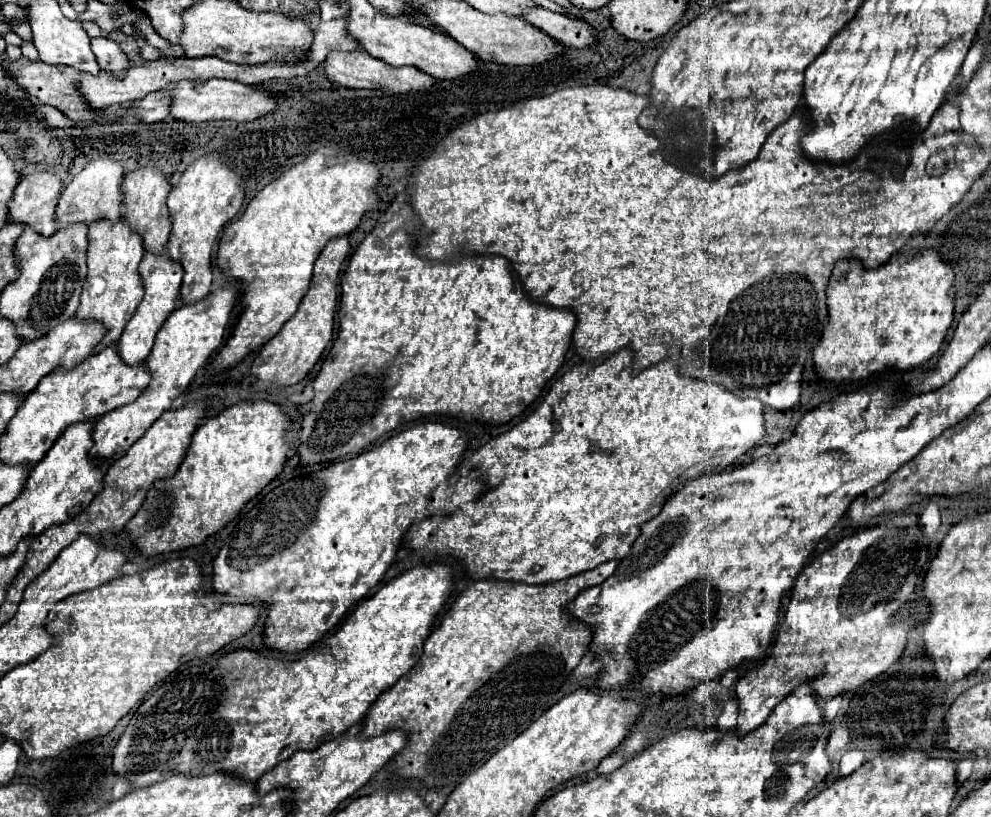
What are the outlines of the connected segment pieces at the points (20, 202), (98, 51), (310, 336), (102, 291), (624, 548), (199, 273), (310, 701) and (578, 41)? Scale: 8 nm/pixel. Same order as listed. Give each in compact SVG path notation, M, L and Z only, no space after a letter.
M35 171L21 177L13 199L9 201L11 221L35 227L41 235L53 235L59 229L55 207L61 195L63 181L55 171Z
M93 37L91 39L91 49L93 49L101 69L113 71L117 77L125 75L125 69L129 67L129 61L127 61L125 53L121 51L121 47L113 39L109 39L109 37Z
M335 237L331 239L325 249L321 251L319 259L315 261L315 273L307 295L301 299L299 309L295 315L281 327L281 331L267 341L251 367L251 373L257 377L257 389L269 389L275 385L293 385L301 381L319 361L325 347L333 339L333 325L335 325L335 307L337 307L337 281L341 265L345 263L351 251L349 237Z
M125 217L117 219L115 223L111 223L109 219L93 221L93 225L89 225L89 241L91 243L87 249L87 255L89 255L87 283L81 293L81 305L75 315L81 319L97 319L97 321L101 319L101 323L105 323L105 327L109 329L109 333L99 343L99 347L93 351L97 353L107 343L119 341L125 323L129 321L135 307L143 299L145 287L141 283L139 263L145 255L145 247L143 247L141 235L129 227Z
M621 349L599 365L583 361L569 369L561 379L557 379L541 405L533 409L523 421L519 421L513 429L493 437L483 447L479 447L469 459L463 461L459 475L465 475L471 467L479 469L483 479L487 481L487 489L483 495L469 501L465 507L457 509L443 523L439 523L439 543L413 543L423 553L439 553L439 555L455 555L467 565L467 573L471 579L507 579L507 581L523 581L523 583L549 583L559 581L571 575L577 575L587 569L595 569L597 565L609 559L623 559L631 553L635 539L641 535L641 525L657 517L665 505L665 501L683 487L685 481L697 478L708 471L719 471L727 465L733 465L741 455L753 449L765 437L765 407L757 399L739 399L721 383L705 383L679 373L679 355L671 355L641 373L633 373L633 351Z
M205 153L193 161L187 171L177 179L173 191L169 193L167 207L173 219L171 237L167 243L169 255L183 265L183 285L181 297L183 303L195 303L203 299L213 281L213 245L219 239L221 229L235 217L245 199L245 179L237 175L229 163L225 163L215 153Z
M449 563L417 565L387 581L375 595L363 599L335 633L297 659L285 661L265 657L253 649L235 649L219 657L211 671L209 663L175 671L131 717L113 749L113 771L129 773L135 789L157 783L175 771L191 775L229 771L257 781L295 751L315 749L327 739L335 739L353 723L359 723L375 699L421 659L423 643L431 633L437 613L449 599L451 587L453 569Z
M529 7L523 17L535 25L537 29L541 29L543 33L547 33L549 37L553 37L555 41L561 41L567 47L589 47L589 43L595 41L595 35L591 31L591 27L579 19L571 19L567 15L561 13L553 13L545 7Z

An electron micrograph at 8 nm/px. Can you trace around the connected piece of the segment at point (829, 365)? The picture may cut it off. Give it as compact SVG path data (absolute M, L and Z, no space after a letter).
M933 247L917 249L913 251L913 257L893 255L887 265L877 269L865 269L857 259L839 261L833 269L827 289L829 325L823 331L819 347L813 351L815 369L823 377L825 385L841 385L867 379L869 375L885 369L905 371L929 361L941 349L945 335L953 323L955 299L949 293L953 283L953 267L949 267L949 263L943 261Z

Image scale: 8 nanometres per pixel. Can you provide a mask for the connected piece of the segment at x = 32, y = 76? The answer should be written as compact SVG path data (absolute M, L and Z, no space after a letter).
M23 55L15 61L3 59L3 63L5 63L5 69L9 71L9 75L13 75L13 81L17 85L21 85L29 97L37 97L41 103L57 107L61 113L65 113L73 121L97 121L99 119L99 113L89 109L89 105L81 99L81 95L75 87L77 77L79 77L77 69L65 67L65 65L49 65L43 61L31 61Z

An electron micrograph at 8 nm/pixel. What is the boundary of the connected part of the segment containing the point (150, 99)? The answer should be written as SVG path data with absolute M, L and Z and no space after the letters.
M149 93L145 99L131 101L135 109L135 117L141 123L155 123L169 117L169 95L161 93Z

